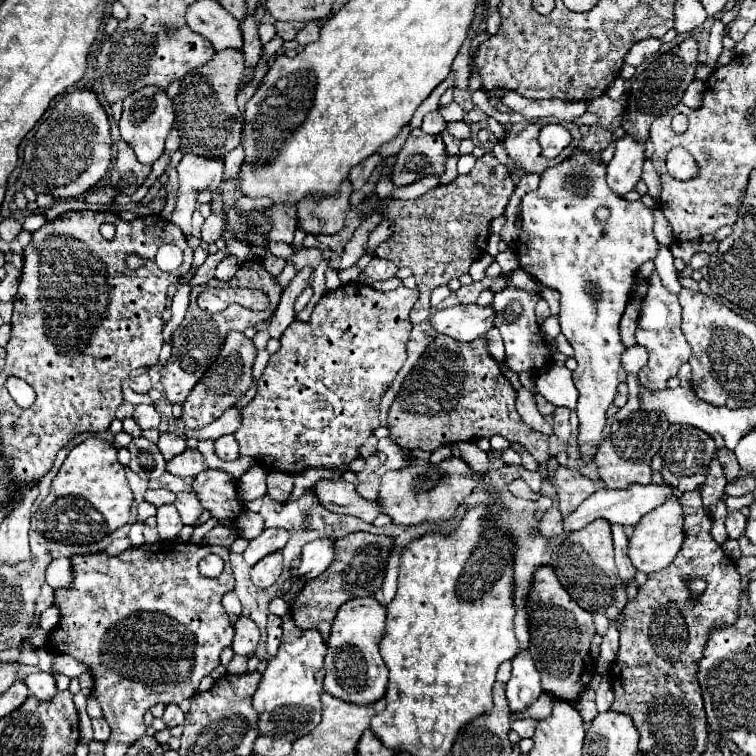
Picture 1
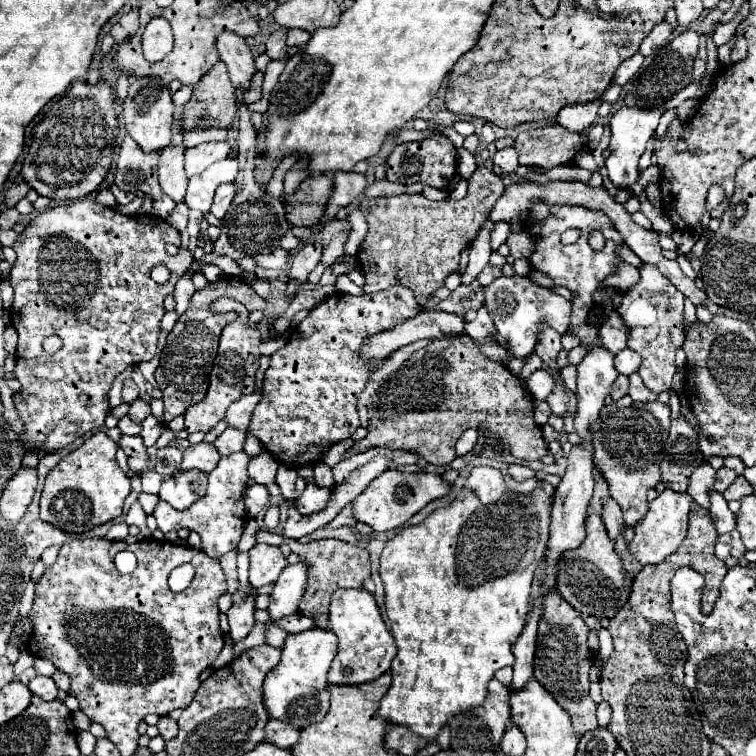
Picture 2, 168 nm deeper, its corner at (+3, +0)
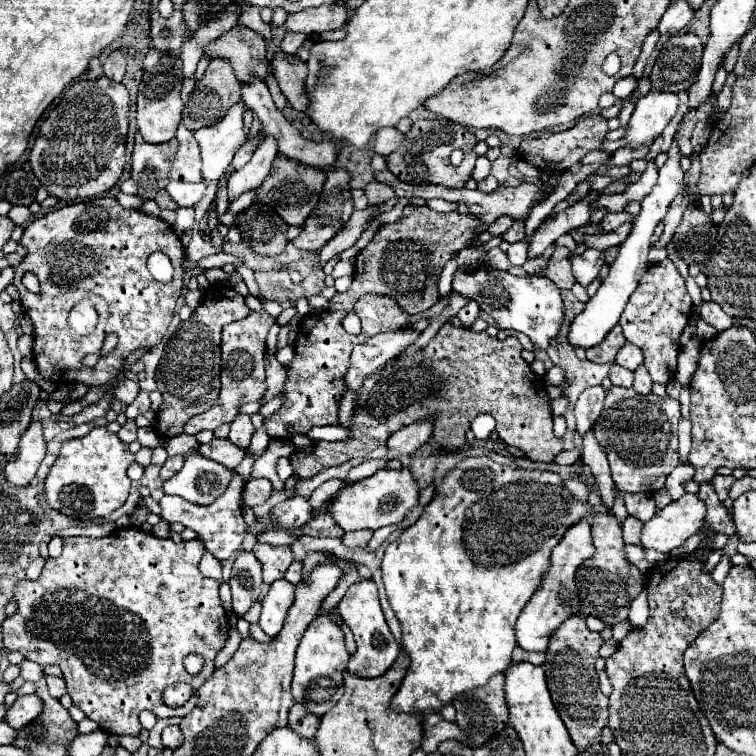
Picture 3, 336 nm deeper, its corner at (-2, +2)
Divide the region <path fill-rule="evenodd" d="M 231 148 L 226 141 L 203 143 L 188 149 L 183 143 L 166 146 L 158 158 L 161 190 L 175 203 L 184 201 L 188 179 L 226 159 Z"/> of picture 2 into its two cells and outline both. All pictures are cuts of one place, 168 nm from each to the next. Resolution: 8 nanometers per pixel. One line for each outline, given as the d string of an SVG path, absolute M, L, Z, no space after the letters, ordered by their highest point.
M226 141L199 144L185 149L184 170L188 178L202 173L212 164L226 159L232 146Z
M183 143L166 146L158 158L160 188L175 203L184 201L186 196L189 178L184 170L185 149Z

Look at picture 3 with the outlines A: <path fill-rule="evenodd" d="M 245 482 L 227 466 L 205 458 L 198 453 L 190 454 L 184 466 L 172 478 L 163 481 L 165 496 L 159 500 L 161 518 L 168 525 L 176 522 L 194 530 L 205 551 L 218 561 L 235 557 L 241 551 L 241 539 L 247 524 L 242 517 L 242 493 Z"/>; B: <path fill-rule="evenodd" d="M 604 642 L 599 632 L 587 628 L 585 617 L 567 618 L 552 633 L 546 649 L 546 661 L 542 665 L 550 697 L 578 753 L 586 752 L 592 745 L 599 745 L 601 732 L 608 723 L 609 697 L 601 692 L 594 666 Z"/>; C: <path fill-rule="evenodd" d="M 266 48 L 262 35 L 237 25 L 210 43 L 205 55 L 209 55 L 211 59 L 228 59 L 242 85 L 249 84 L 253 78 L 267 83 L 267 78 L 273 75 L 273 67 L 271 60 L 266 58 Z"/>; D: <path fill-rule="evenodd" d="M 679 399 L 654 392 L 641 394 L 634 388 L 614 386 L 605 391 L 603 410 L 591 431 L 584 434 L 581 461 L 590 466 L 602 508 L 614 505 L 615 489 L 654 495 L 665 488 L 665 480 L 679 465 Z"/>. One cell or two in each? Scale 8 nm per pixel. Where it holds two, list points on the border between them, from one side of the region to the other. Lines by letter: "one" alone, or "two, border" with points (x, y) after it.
A: two, border (235, 473), (223, 493), (210, 504), (197, 504), (186, 500), (180, 495), (165, 495)
B: one
C: one
D: two, border (591, 431), (603, 449), (609, 465), (610, 477), (615, 488)

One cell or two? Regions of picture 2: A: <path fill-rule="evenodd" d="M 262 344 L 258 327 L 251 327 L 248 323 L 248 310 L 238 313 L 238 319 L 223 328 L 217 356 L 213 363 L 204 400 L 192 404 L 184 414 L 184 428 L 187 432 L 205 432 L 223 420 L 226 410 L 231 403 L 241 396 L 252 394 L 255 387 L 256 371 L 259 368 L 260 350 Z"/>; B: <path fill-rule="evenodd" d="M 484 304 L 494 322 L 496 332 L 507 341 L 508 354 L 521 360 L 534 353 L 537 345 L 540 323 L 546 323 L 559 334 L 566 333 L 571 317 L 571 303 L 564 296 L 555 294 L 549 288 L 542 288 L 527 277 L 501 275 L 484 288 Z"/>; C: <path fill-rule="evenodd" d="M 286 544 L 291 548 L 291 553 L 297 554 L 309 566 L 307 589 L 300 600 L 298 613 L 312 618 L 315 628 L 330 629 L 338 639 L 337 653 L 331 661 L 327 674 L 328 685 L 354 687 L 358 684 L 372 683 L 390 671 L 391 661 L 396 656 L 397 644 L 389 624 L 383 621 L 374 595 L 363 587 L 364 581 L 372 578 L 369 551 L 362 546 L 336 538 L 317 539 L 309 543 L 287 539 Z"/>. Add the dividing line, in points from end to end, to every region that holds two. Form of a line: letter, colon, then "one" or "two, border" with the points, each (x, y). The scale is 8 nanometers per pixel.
A: one
B: one
C: two, border (363, 588), (338, 588), (329, 597), (328, 628)

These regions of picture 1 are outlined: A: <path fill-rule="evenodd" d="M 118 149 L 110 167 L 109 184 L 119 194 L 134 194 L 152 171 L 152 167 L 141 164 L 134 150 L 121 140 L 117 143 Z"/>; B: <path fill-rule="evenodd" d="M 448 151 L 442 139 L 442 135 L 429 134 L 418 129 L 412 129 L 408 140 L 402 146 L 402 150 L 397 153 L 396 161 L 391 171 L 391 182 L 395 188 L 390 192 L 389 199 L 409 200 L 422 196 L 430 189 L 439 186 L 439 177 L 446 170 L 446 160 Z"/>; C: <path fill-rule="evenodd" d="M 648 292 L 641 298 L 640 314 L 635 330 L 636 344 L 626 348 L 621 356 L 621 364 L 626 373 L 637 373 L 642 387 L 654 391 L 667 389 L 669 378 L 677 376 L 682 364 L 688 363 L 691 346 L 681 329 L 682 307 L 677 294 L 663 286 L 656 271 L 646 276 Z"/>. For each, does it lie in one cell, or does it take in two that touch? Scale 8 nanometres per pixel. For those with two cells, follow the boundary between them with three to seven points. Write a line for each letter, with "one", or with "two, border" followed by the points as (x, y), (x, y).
A: one
B: two, border (439, 176), (425, 175), (405, 186), (395, 187)
C: two, border (636, 344), (641, 345), (647, 351), (647, 361), (637, 373)

